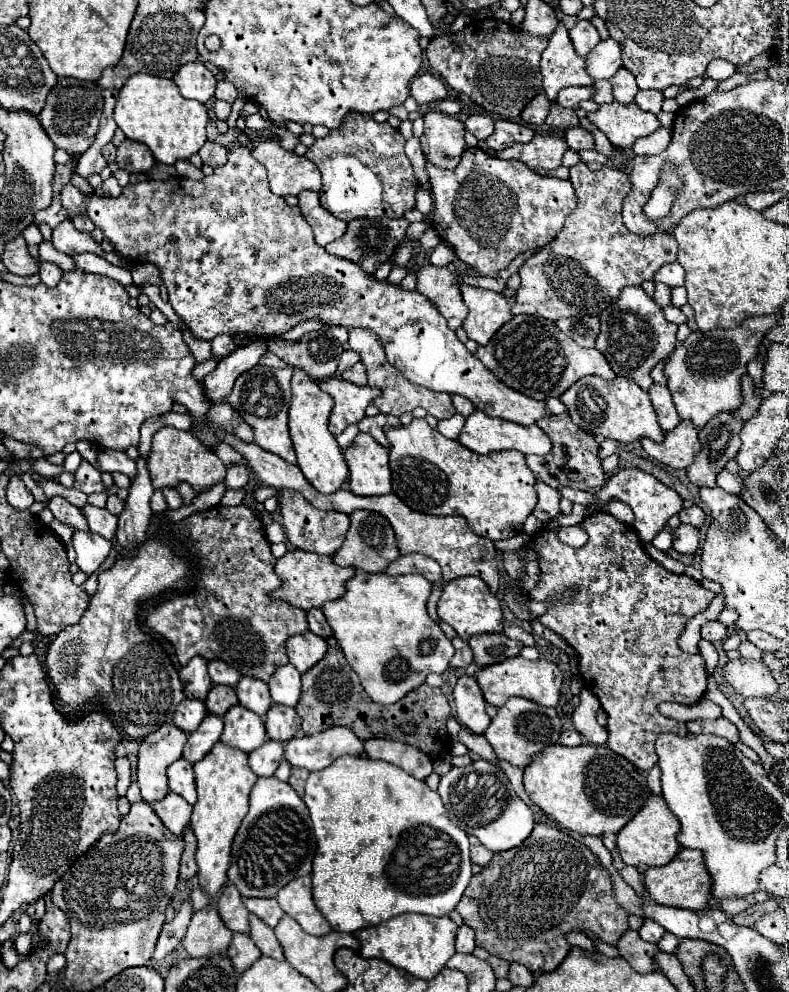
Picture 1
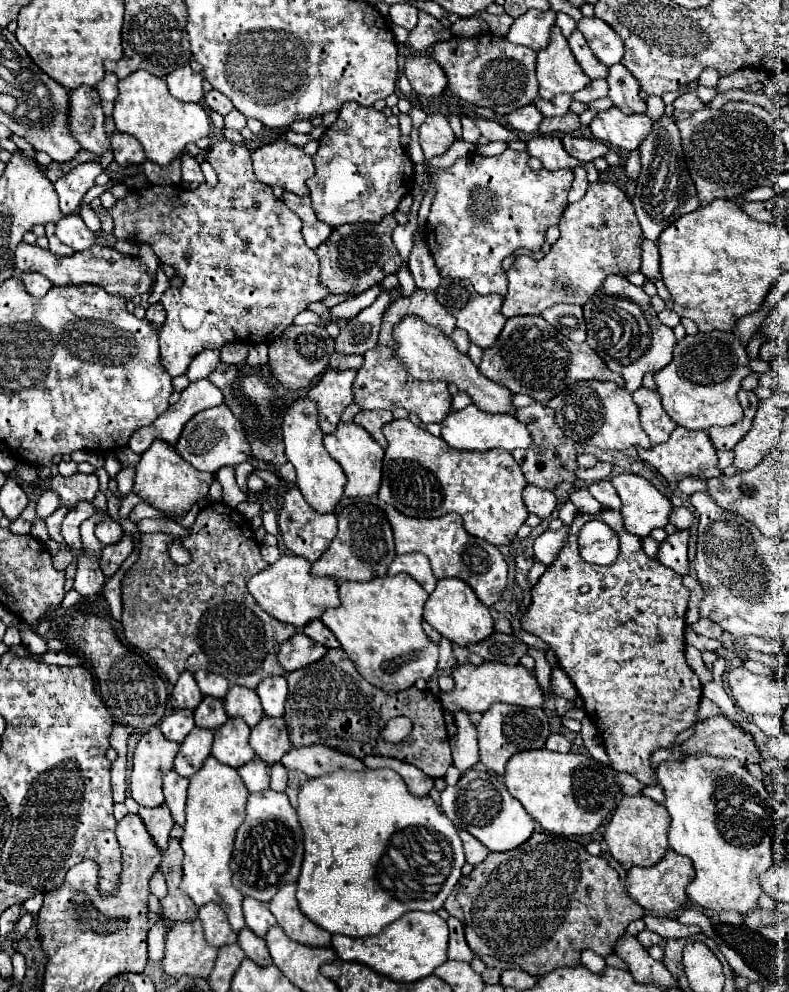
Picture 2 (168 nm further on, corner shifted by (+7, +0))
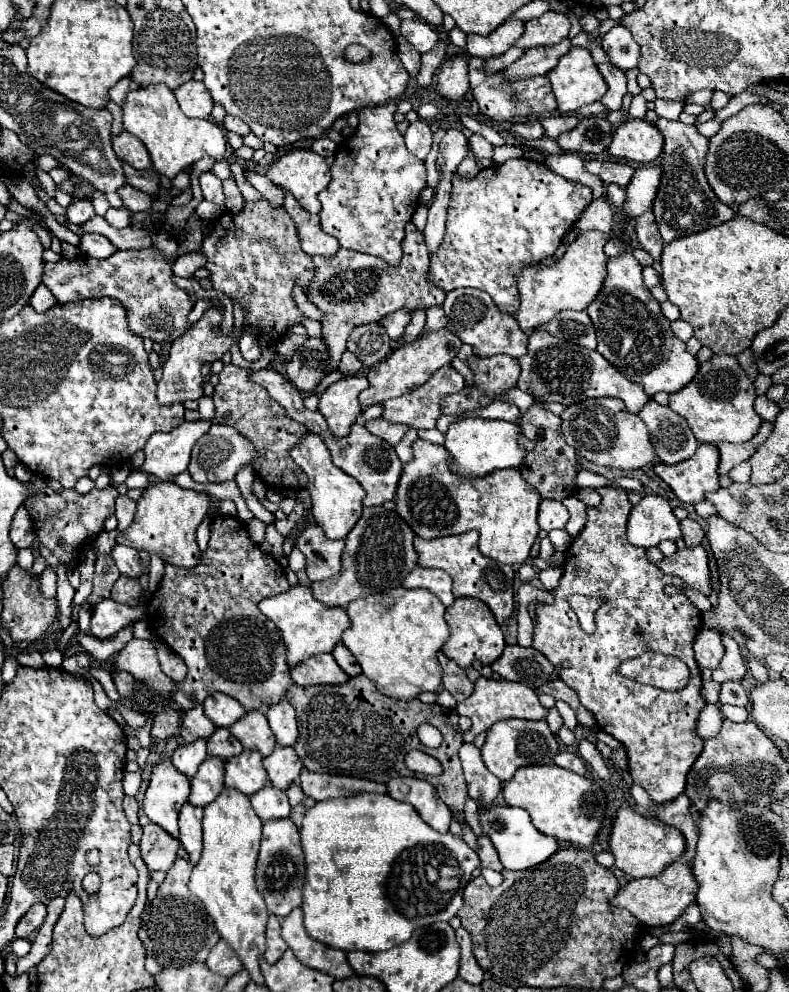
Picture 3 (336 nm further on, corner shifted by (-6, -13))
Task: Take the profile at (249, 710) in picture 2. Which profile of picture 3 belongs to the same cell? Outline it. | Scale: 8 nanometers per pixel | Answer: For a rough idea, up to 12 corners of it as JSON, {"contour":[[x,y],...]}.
{"contour":[[247,711],[231,733],[267,757],[275,737],[263,711]]}

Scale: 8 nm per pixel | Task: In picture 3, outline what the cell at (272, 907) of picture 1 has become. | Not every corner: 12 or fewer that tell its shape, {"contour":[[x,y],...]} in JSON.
{"contour":[[269,915],[265,959],[275,963],[287,949],[279,917]]}

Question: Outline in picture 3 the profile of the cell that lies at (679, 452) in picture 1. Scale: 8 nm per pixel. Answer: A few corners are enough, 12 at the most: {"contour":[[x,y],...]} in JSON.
{"contour":[[701,443],[677,465],[653,471],[683,503],[719,489],[719,451]]}

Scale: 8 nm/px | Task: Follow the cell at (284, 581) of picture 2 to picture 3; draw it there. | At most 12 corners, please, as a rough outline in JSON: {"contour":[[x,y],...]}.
{"contour":[[303,583],[263,599],[287,663],[331,653],[351,625]]}

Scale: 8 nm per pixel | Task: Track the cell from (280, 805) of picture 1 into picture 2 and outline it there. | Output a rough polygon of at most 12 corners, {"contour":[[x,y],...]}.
{"contour":[[248,796],[234,886],[270,902],[298,880],[304,842],[288,796]]}

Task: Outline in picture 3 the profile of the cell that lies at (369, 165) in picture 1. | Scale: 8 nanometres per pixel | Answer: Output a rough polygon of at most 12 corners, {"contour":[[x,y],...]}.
{"contour":[[359,111],[319,193],[341,247],[399,263],[425,165]]}

